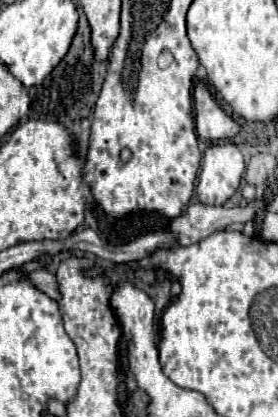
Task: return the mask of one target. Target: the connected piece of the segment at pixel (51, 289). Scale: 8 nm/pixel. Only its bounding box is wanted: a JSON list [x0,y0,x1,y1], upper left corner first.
[29,269,61,301]

